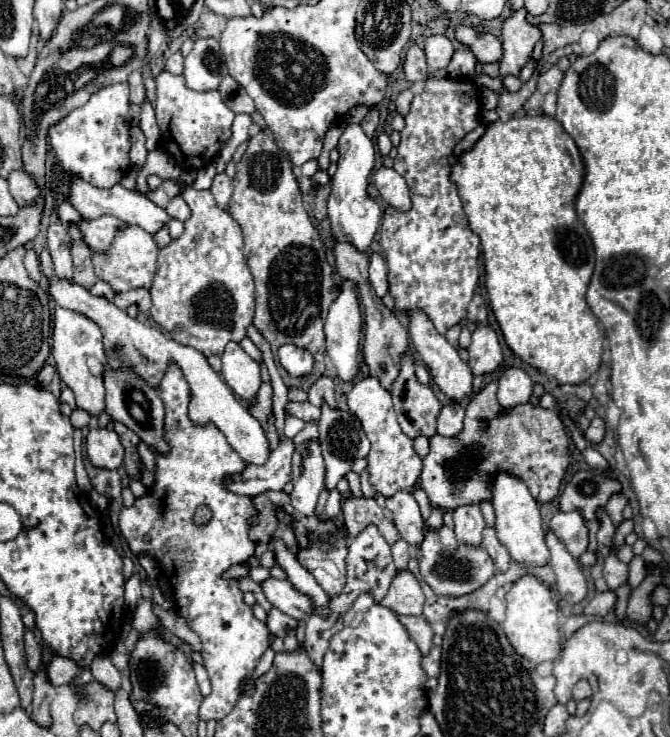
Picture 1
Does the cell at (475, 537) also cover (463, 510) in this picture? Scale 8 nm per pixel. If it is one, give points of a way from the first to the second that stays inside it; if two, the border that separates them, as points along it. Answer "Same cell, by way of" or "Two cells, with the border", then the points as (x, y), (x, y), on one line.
Same cell, by way of (462, 531)

